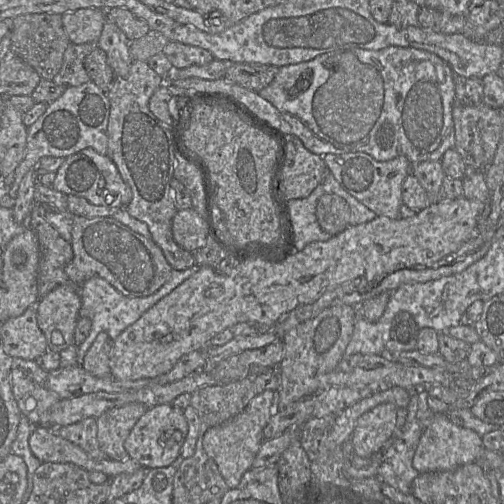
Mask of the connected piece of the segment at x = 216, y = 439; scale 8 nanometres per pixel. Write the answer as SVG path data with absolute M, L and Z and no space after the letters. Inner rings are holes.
M266 390L257 394L239 414L229 421L209 428L203 437L203 449L217 464L229 489L236 488L246 471L252 468L253 461L260 449L263 429L276 409L277 391Z

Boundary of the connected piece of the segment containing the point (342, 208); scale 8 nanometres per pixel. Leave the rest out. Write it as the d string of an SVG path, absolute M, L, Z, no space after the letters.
M324 193L317 203L316 217L321 228L334 236L350 226L351 209L342 197Z

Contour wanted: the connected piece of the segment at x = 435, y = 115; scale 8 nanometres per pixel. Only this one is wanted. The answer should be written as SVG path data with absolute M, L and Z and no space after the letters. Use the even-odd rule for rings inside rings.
M390 46L381 50L360 48L332 51L318 55L312 60L280 67L273 81L259 95L269 101L290 124L292 134L297 136L310 152L324 157L327 154L362 152L377 161L389 161L398 156L406 156L411 166L424 161L441 161L444 153L455 147L455 130L452 110L456 101L454 72L439 56L417 48Z

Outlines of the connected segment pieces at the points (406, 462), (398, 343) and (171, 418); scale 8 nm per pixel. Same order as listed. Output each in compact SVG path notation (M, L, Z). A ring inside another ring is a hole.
M425 389L423 392L411 396L407 409L408 414L406 422L400 430L397 430L395 426L395 431L392 435L394 436L394 442L385 454L385 461L379 468L379 472L376 477L381 478L385 483L396 488L402 493L410 494L412 493L412 482L420 474L413 467L413 457L419 444L419 440L425 429L432 421L434 415L428 406L428 391Z
M406 311L397 313L392 321L386 343L387 355L416 349L419 331L420 328L410 313Z
M172 404L156 405L148 408L136 422L124 442L124 447L129 457L142 467L167 467L180 455L187 433L188 423L184 409L176 408Z

